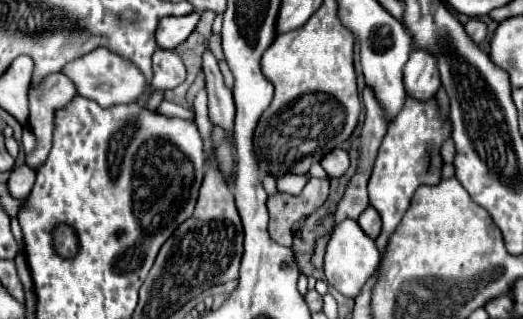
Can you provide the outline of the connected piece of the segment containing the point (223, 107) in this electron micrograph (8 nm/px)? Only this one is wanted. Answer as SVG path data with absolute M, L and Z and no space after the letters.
M210 49L202 55L202 69L206 75L206 93L208 93L208 115L210 121L230 131L234 127L234 99L232 91L224 85L218 61Z

